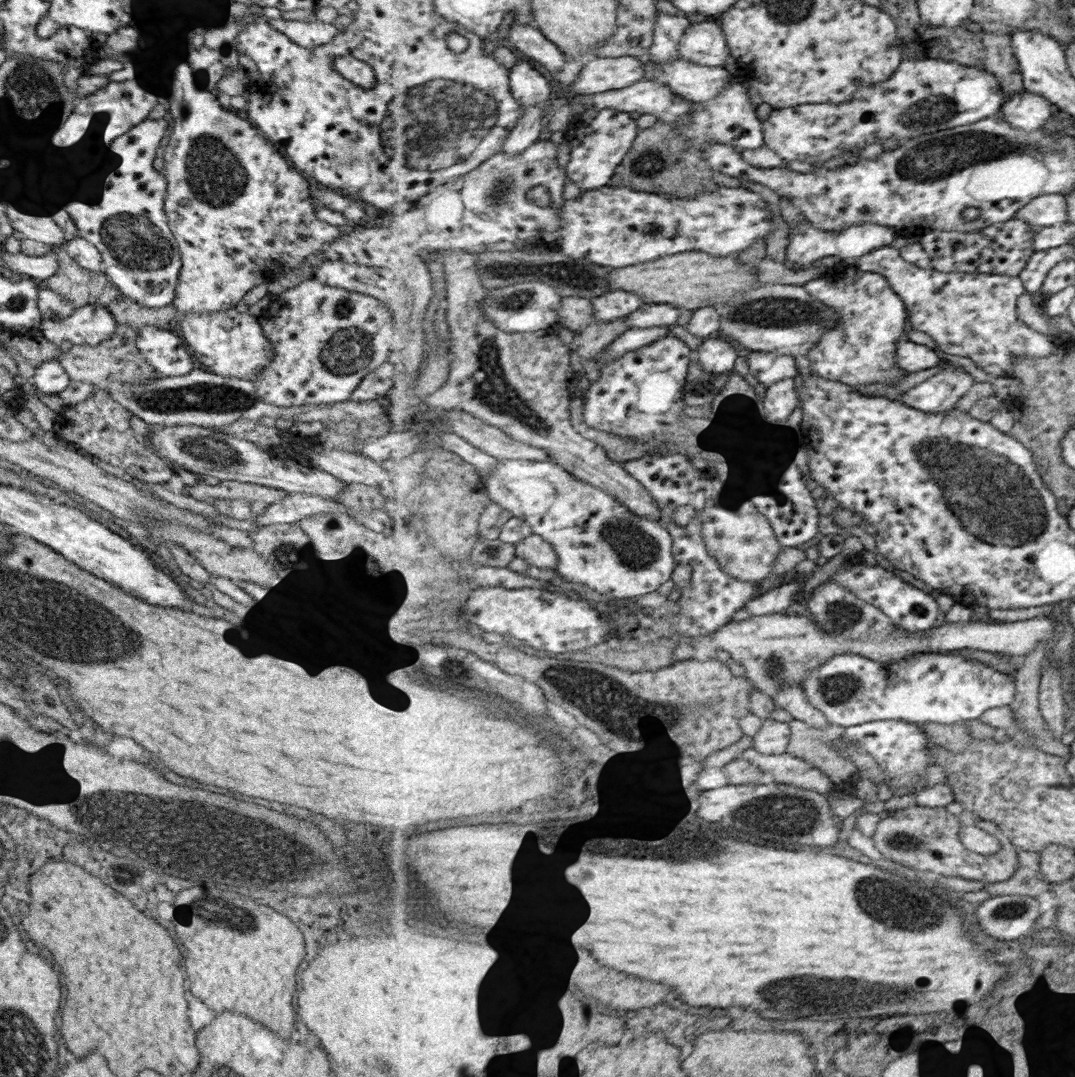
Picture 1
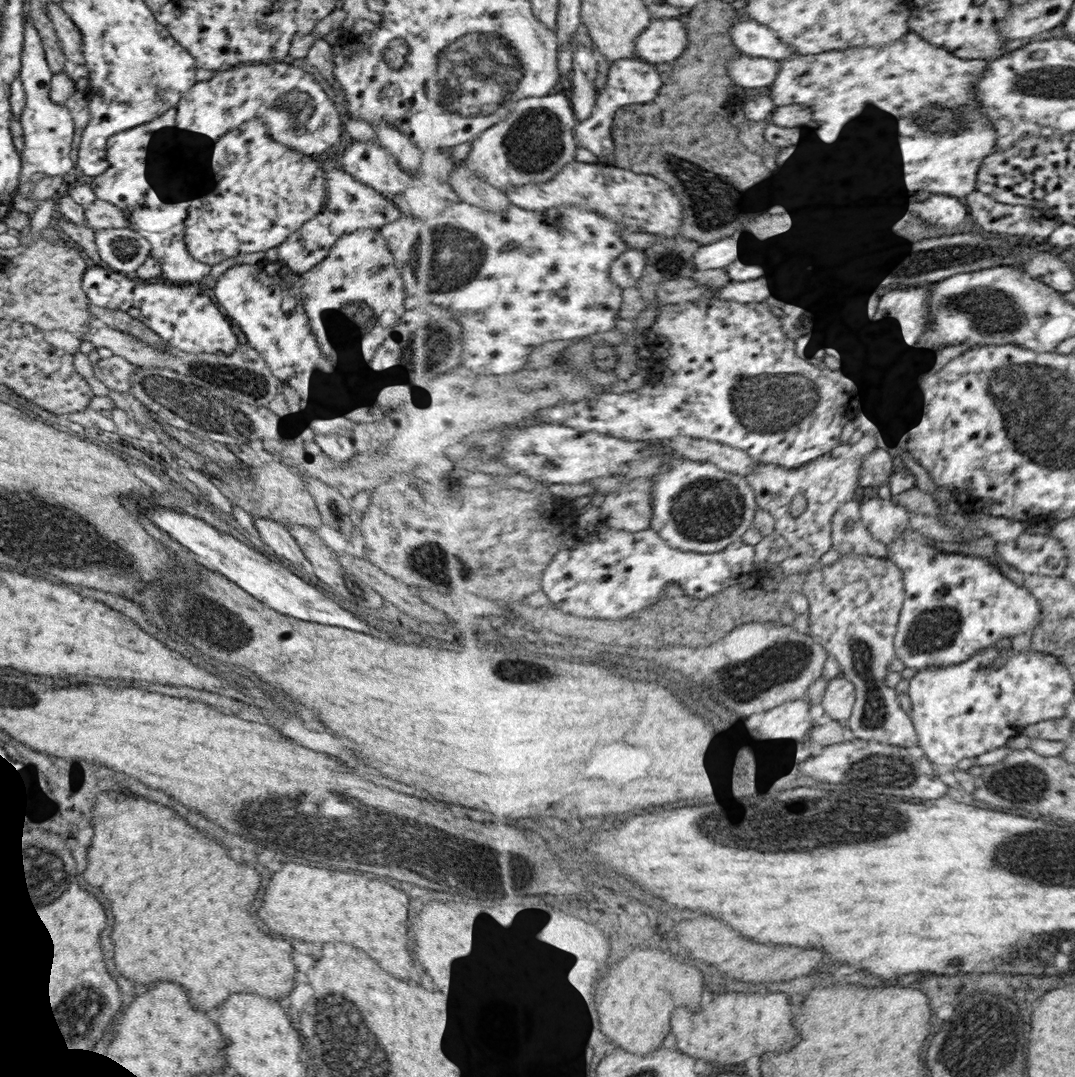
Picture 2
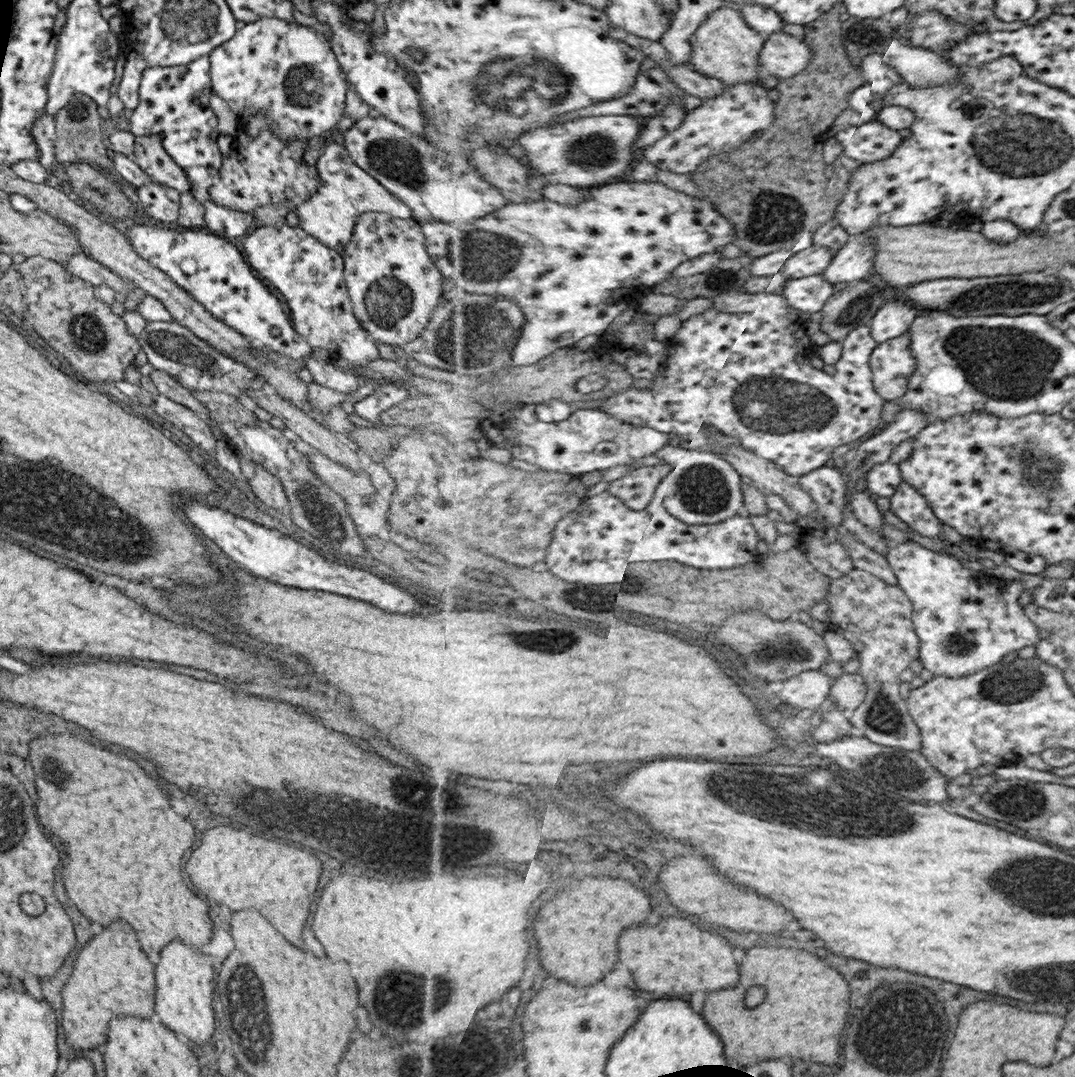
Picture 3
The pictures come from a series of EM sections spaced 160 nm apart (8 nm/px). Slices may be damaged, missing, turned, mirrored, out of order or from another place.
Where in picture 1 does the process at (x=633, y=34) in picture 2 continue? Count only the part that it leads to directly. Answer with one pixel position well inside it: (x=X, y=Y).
(x=579, y=22)

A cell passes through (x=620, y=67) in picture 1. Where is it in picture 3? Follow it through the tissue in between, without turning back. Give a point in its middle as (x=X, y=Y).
(x=784, y=57)

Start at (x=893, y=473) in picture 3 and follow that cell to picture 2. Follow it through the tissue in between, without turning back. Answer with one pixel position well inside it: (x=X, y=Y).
(x=878, y=468)

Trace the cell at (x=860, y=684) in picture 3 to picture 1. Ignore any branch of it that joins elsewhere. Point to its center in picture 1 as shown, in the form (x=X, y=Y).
(x=773, y=739)

